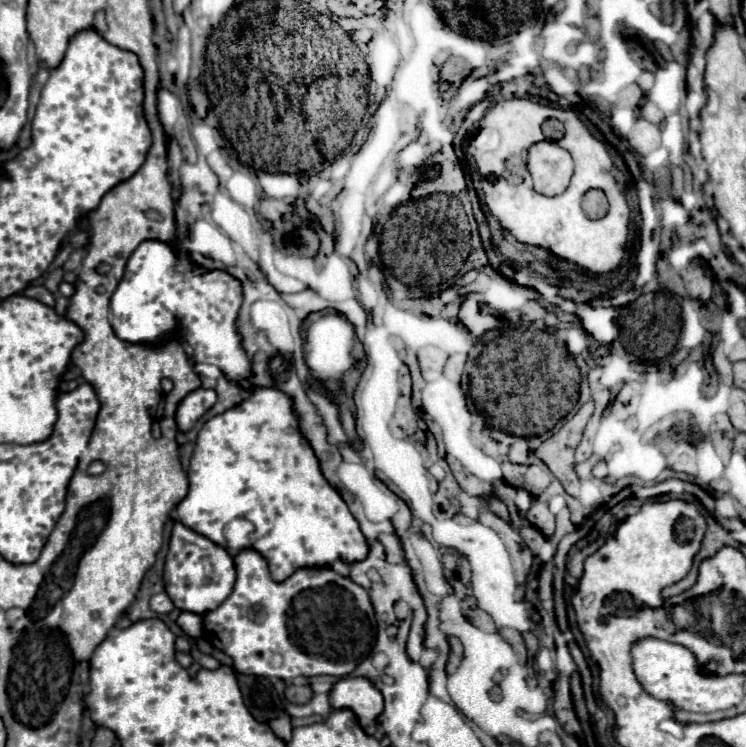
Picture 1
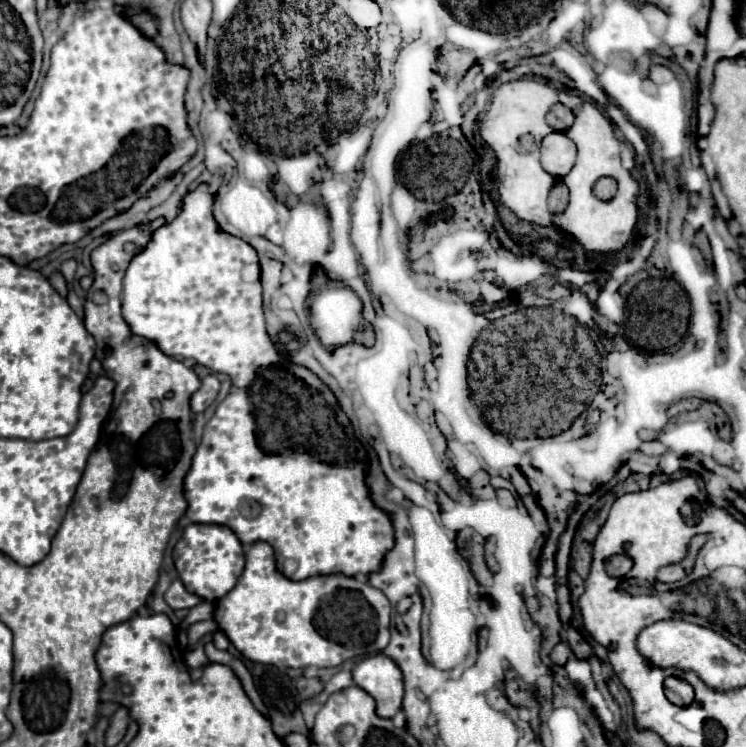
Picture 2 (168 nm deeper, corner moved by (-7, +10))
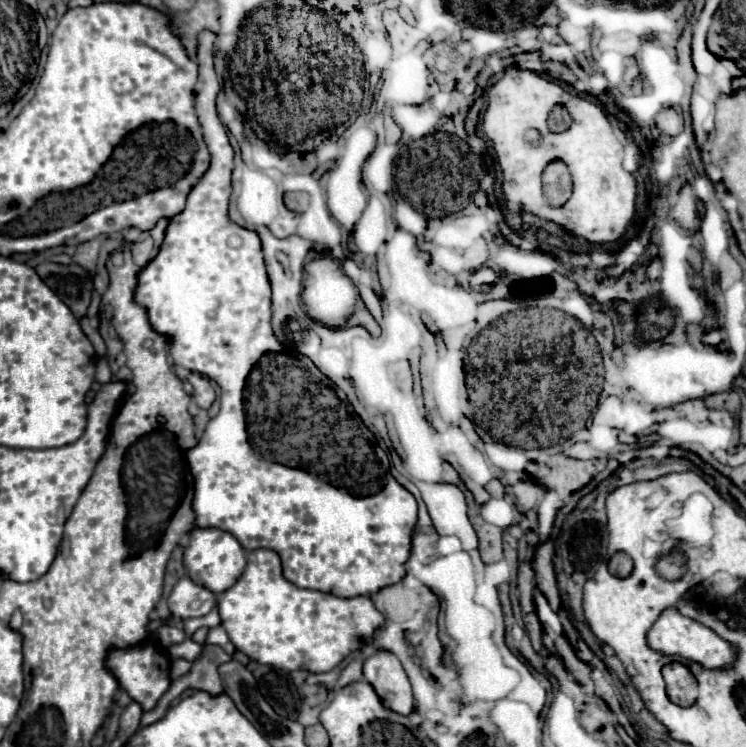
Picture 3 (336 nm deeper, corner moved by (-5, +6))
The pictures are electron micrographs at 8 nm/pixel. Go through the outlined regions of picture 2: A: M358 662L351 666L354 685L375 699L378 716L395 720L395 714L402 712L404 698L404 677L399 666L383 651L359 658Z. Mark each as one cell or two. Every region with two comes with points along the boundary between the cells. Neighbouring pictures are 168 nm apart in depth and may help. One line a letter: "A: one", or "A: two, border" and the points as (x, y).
A: one

